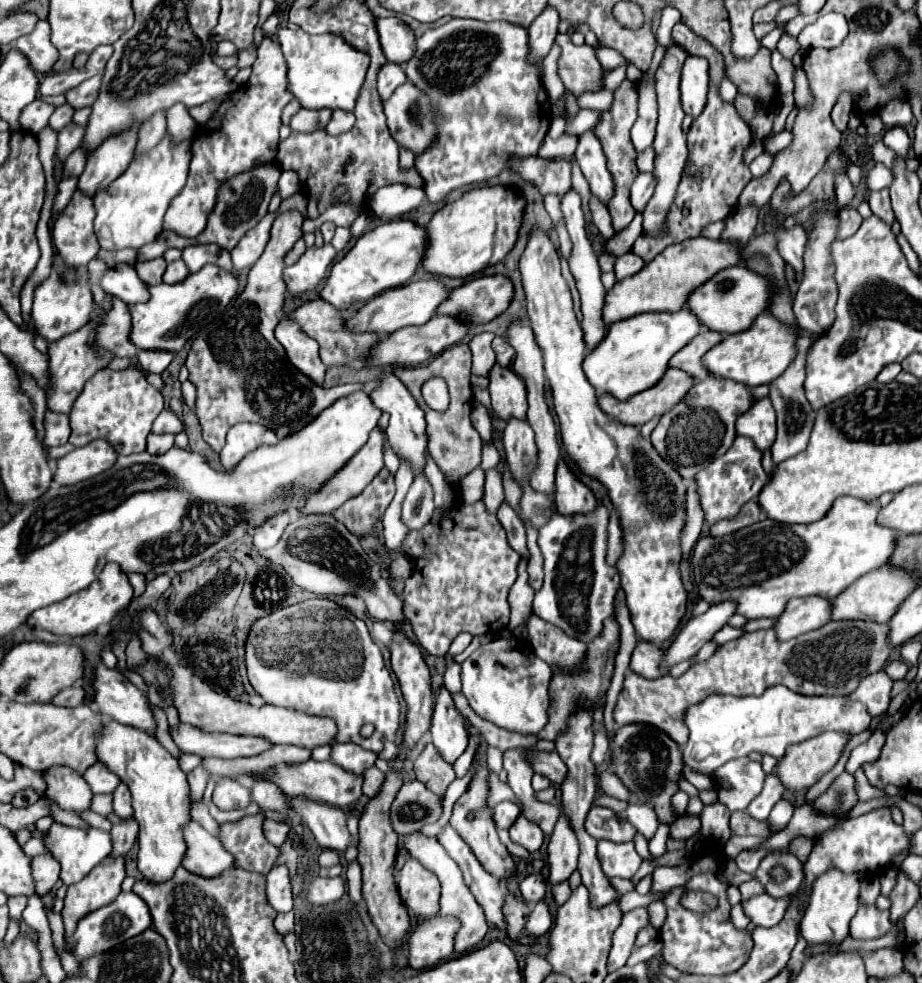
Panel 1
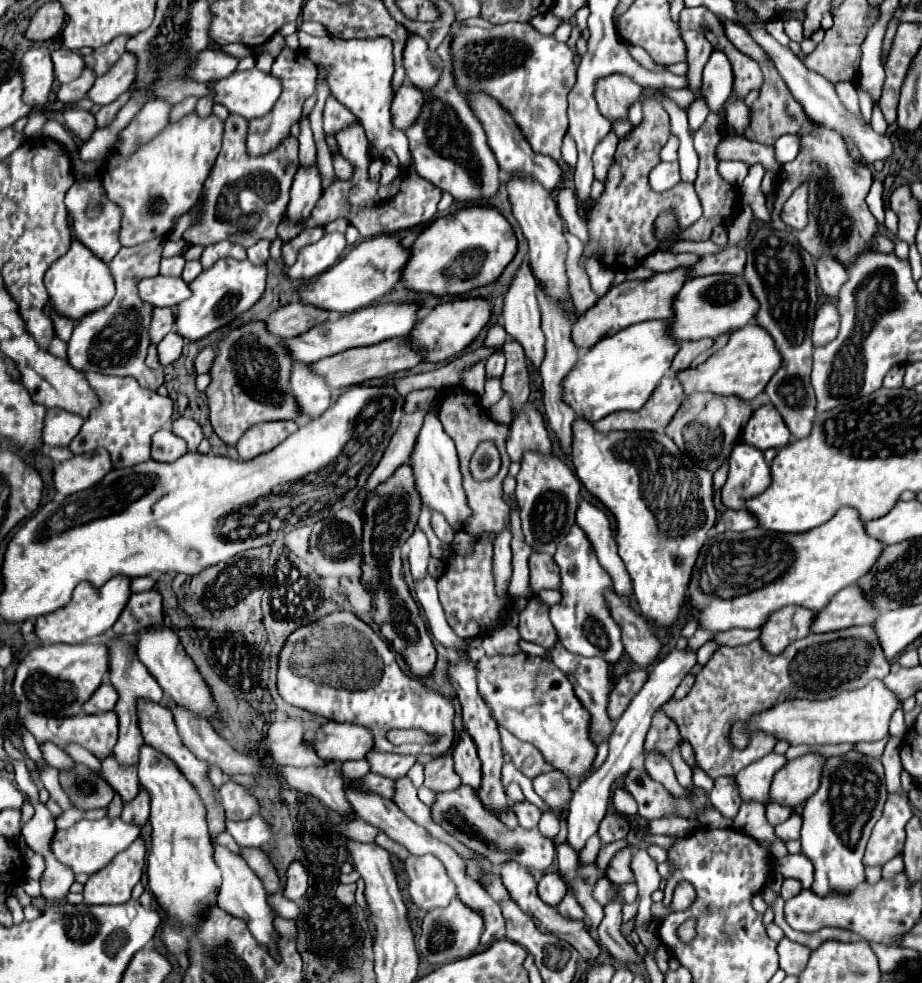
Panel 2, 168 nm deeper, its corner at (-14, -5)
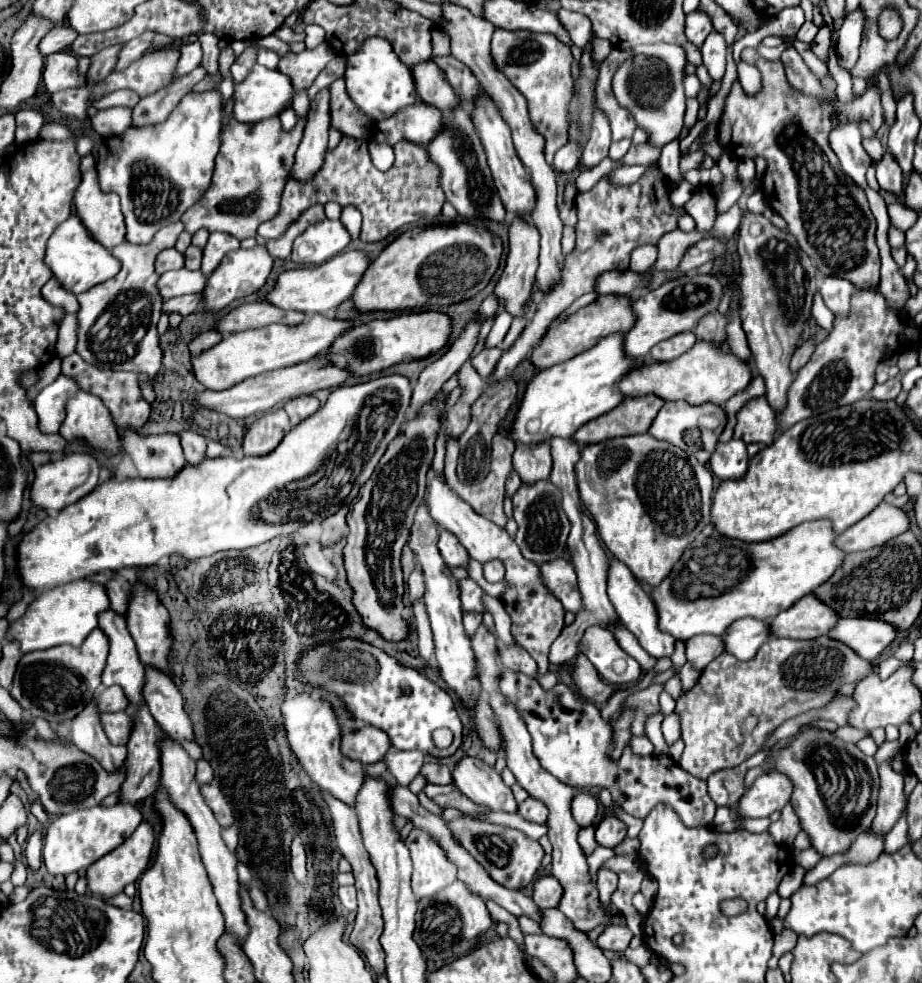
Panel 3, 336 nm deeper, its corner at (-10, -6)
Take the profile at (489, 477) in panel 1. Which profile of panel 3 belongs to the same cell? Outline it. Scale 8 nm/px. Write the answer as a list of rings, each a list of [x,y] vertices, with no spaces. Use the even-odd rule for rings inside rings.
[[[499,559],[487,561],[487,563],[483,565],[483,575],[485,575],[485,579],[491,581],[491,583],[503,581],[503,579],[505,579],[505,567],[503,567],[503,563],[499,563]]]

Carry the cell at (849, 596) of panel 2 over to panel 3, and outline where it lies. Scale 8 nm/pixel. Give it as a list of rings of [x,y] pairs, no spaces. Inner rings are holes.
[[[807,595],[791,607],[791,611],[779,613],[771,621],[771,631],[777,637],[791,639],[815,639],[819,635],[829,633],[839,621],[839,615],[831,611],[821,599],[815,595]]]

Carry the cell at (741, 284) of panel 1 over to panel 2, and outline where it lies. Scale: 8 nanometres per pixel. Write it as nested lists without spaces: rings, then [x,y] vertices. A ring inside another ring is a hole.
[[[713,274],[691,278],[683,284],[681,292],[673,298],[673,320],[669,322],[669,334],[675,340],[699,340],[715,338],[721,332],[743,328],[757,314],[757,300],[751,294],[743,276]]]

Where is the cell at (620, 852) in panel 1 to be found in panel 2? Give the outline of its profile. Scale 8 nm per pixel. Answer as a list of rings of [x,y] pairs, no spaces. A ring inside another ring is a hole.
[[[629,846],[621,852],[617,852],[613,856],[613,860],[609,862],[607,870],[605,870],[605,876],[615,882],[615,884],[625,884],[625,882],[633,882],[633,872],[629,868],[629,862],[631,862],[631,856],[633,856],[633,850],[637,846]]]

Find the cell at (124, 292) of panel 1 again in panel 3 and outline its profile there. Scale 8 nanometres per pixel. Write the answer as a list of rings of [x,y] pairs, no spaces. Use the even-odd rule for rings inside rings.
[[[187,269],[167,271],[157,281],[157,291],[163,299],[201,293],[203,287],[205,287],[205,275],[201,275],[201,271],[187,271]]]

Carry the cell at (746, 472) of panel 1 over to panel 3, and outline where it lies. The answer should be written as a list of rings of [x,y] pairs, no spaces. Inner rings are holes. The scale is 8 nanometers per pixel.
[[[735,439],[729,443],[719,443],[709,465],[711,465],[711,471],[717,477],[721,477],[723,481],[741,479],[745,475],[745,471],[749,469],[747,445],[743,441],[735,441]]]

